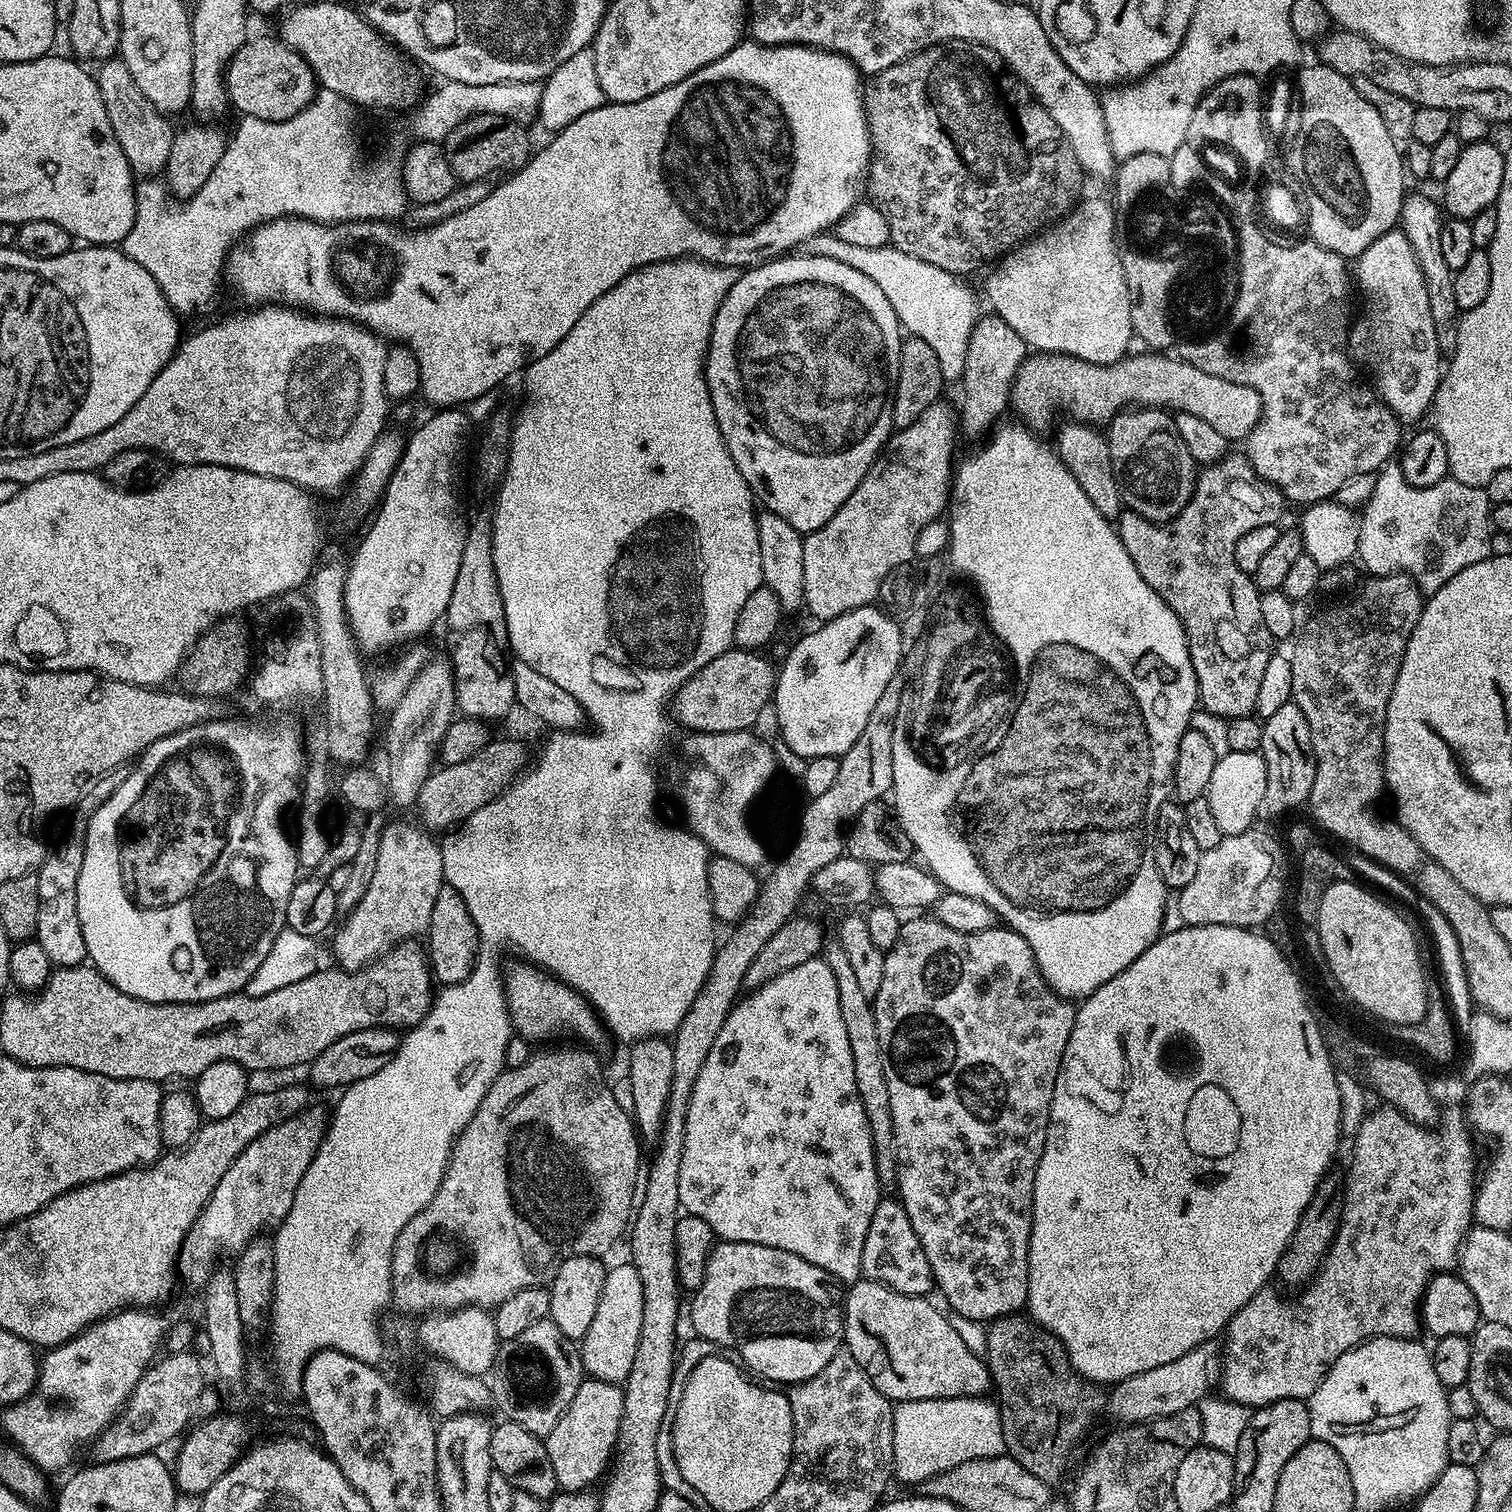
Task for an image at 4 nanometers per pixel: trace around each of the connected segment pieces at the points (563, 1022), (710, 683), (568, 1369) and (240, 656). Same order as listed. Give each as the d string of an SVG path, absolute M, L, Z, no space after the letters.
M519 962L503 973L504 996L512 1014L513 1029L529 1042L552 1040L555 1036L581 1036L588 1046L600 1044L606 1037L606 1029L595 1008L576 989L555 975L531 962Z
M733 646L727 652L718 654L718 658L714 658L706 666L702 666L702 670L698 670L676 691L670 700L671 715L675 723L677 720L682 727L688 728L684 730L691 730L693 733L749 731L753 727L752 723L763 714L764 707L767 704L769 707L774 696L777 675L777 669L767 655L764 657L759 651Z
M551 1318L534 1321L518 1338L510 1338L503 1341L496 1349L496 1361L492 1364L490 1373L490 1387L495 1407L500 1407L507 1419L512 1420L518 1426L530 1430L530 1434L541 1438L550 1434L554 1426L558 1426L558 1418L574 1402L574 1394L578 1394L578 1386L586 1378L584 1364L580 1361L580 1349Z
M221 618L207 632L202 633L195 646L188 651L178 673L183 691L205 698L225 698L240 683L247 681L253 667L252 648L248 645L248 628L240 618Z

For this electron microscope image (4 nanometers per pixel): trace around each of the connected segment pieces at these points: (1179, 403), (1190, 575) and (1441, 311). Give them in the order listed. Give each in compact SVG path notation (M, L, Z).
M1140 350L1137 356L1125 355L1123 360L1113 364L1095 364L1086 362L1082 358L1067 356L1061 352L1037 351L1022 361L1016 377L1011 383L1010 408L1016 411L1021 421L1033 430L1041 430L1052 419L1056 412L1069 412L1071 419L1093 426L1104 426L1113 420L1120 412L1129 406L1143 406L1146 408L1163 408L1194 414L1194 418L1202 418L1222 438L1230 442L1243 441L1254 430L1263 414L1263 402L1258 391L1250 386L1239 385L1223 378L1198 370L1188 362L1172 354L1165 354L1160 350Z
M1225 458L1219 464L1210 464L1199 469L1196 477L1196 489L1192 491L1190 502L1186 502L1186 506L1173 520L1163 522L1147 520L1146 517L1139 516L1137 512L1124 510L1121 511L1114 524L1114 531L1122 542L1125 556L1131 558L1134 571L1142 574L1146 586L1153 588L1156 594L1164 599L1164 603L1170 606L1170 610L1174 610L1177 618L1184 623L1184 633L1186 634L1186 642L1190 650L1190 662L1194 666L1196 685L1198 686L1199 707L1220 717L1251 716L1255 713L1256 703L1258 702L1258 686L1262 682L1262 674L1266 670L1266 662L1270 662L1274 651L1274 641L1270 630L1266 630L1266 622L1262 622L1262 602L1260 601L1262 593L1256 587L1255 579L1249 573L1243 572L1238 566L1238 562L1234 562L1234 546L1238 546L1238 538L1242 538L1242 534L1247 534L1249 530L1254 530L1254 526L1276 524L1279 521L1279 516L1284 512L1284 507L1286 507L1286 501L1275 488L1265 484L1259 478L1254 478L1251 471L1236 472L1236 464L1232 461L1232 458Z
M1409 191L1404 198L1400 211L1399 227L1406 234L1414 254L1418 258L1418 266L1422 270L1422 278L1426 282L1426 294L1430 298L1430 318L1434 318L1434 330L1438 334L1438 346L1441 357L1451 358L1458 346L1458 330L1462 310L1454 299L1454 274L1450 266L1442 258L1442 208L1428 196L1420 192Z

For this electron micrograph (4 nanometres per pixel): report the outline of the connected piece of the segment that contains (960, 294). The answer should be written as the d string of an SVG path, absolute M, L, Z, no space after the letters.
M835 234L812 236L806 241L806 252L810 256L834 258L834 262L854 266L854 270L866 274L866 278L870 278L870 282L874 282L874 286L886 294L886 302L894 306L894 314L900 320L901 329L909 336L922 338L922 342L927 342L934 354L938 354L942 378L946 382L961 379L967 362L971 332L982 309L976 305L975 294L960 281L963 279L959 275L938 266L930 266L930 262L922 262L922 258L914 258L891 246L854 246L851 242L842 242L842 238Z

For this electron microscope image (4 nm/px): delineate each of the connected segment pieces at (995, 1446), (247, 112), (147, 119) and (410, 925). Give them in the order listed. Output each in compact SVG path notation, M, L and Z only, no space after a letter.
M955 1396L949 1400L909 1400L895 1405L894 1476L904 1484L923 1485L925 1480L962 1462L1005 1455L1001 1409L979 1396Z
M268 36L244 41L243 46L232 55L224 73L224 82L228 86L231 107L237 108L241 117L253 116L270 122L294 118L294 114L311 104L318 91L316 75L304 59L283 40L271 40Z
M109 58L99 68L100 73L97 71L94 79L102 94L102 106L106 106L106 118L110 118L114 138L118 138L118 146L122 146L122 154L126 154L133 173L140 178L152 178L163 173L168 166L174 135L174 127L168 121L171 119L159 112L148 101L146 94L138 90L138 82L134 82L134 74L130 74L124 60Z
M389 823L381 834L377 865L370 880L369 889L362 900L343 917L344 925L335 929L336 937L332 940L332 952L336 955L335 963L344 970L359 970L380 959L386 952L391 952L397 944L411 941L425 935L430 926L430 914L434 914L434 902L438 894L446 887L440 844L432 841L423 827L415 828L412 824Z

